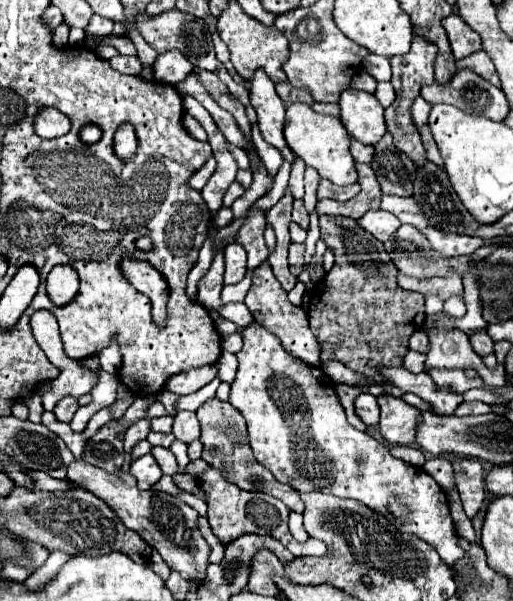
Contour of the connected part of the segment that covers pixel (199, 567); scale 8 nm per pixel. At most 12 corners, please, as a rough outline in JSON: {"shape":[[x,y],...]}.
{"shape":[[82,459],[88,485],[182,577],[204,581],[210,547],[180,497]]}

